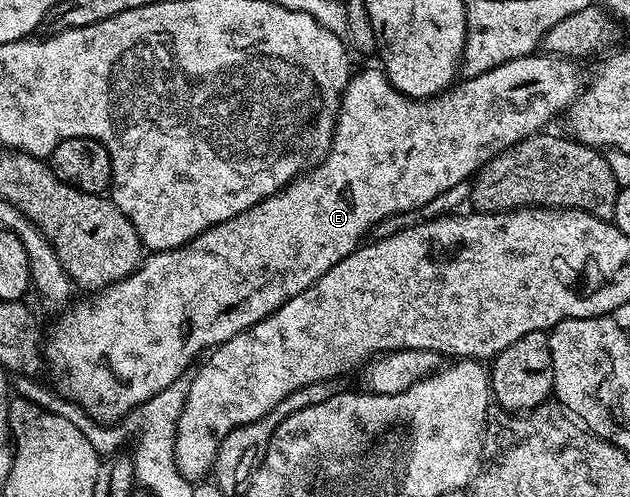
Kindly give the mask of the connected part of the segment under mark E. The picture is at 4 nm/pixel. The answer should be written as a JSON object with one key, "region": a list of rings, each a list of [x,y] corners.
{"region":[[[530,55],[511,59],[478,77],[465,77],[460,83],[446,89],[444,93],[424,99],[408,97],[400,93],[380,68],[365,69],[362,73],[354,72],[350,76],[349,86],[341,97],[341,105],[337,108],[337,122],[333,132],[333,142],[329,144],[329,152],[316,165],[294,177],[284,189],[263,199],[255,207],[203,231],[186,245],[180,245],[178,249],[150,252],[142,260],[140,269],[127,275],[119,283],[96,290],[90,296],[93,297],[90,301],[81,301],[78,305],[70,304],[64,310],[66,313],[50,329],[47,329],[47,336],[43,341],[43,361],[44,364],[49,364],[49,373],[53,376],[59,391],[57,393],[62,398],[81,405],[95,422],[117,423],[128,418],[137,406],[151,399],[156,393],[163,392],[165,387],[175,383],[177,377],[185,375],[189,369],[188,365],[197,356],[200,358],[206,351],[212,351],[224,341],[229,341],[235,335],[247,331],[252,325],[269,317],[279,307],[283,307],[283,303],[287,303],[295,295],[307,291],[307,287],[311,287],[319,278],[327,275],[327,271],[331,271],[335,263],[339,263],[359,248],[366,240],[365,232],[372,225],[387,220],[392,213],[409,213],[412,209],[421,209],[424,205],[431,204],[436,197],[451,192],[456,185],[463,184],[465,180],[468,182],[491,158],[502,153],[507,147],[542,132],[548,126],[545,125],[548,121],[555,120],[560,113],[562,116],[568,110],[583,88],[581,73],[573,65],[576,64],[572,60],[552,55]]]}

